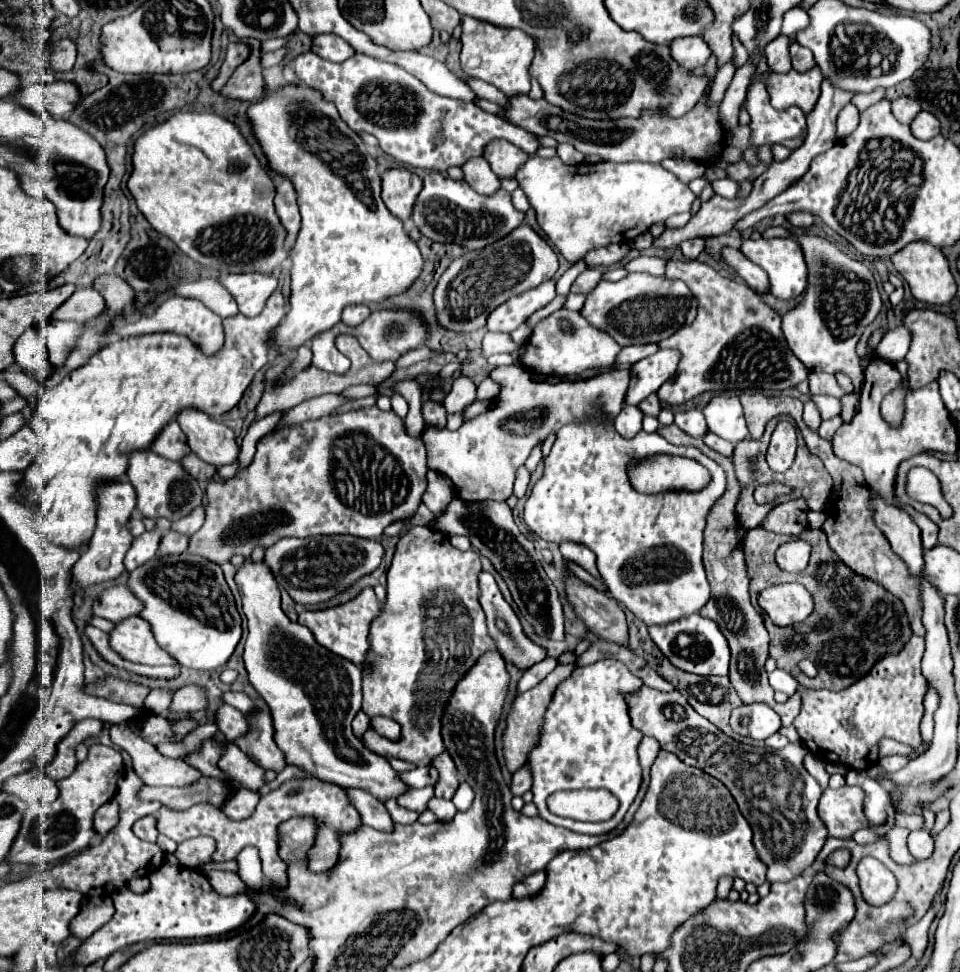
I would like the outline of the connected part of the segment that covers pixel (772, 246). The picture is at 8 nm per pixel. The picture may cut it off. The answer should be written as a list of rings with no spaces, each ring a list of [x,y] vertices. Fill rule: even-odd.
[[[746,237],[742,239],[742,247],[740,251],[752,261],[752,263],[758,263],[766,273],[768,273],[768,289],[774,297],[778,299],[796,299],[804,293],[806,289],[806,263],[804,263],[804,255],[802,255],[802,249],[800,245],[792,239],[792,237],[786,237],[786,239],[764,239],[764,237],[758,237],[758,239],[752,239],[752,237]]]

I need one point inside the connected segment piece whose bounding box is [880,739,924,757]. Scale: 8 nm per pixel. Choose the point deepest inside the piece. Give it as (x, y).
(887, 746)

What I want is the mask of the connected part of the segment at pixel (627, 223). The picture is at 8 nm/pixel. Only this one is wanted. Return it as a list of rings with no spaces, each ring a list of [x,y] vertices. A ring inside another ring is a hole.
[[[534,155],[534,157],[530,157],[530,159],[520,167],[520,171],[516,173],[516,181],[518,181],[518,187],[526,193],[530,207],[536,211],[536,219],[538,219],[542,231],[548,235],[548,239],[552,239],[552,243],[556,245],[556,249],[558,249],[558,251],[566,257],[566,261],[570,261],[570,263],[576,263],[576,261],[578,261],[586,251],[590,251],[590,249],[608,247],[610,243],[630,243],[630,241],[636,239],[642,231],[650,229],[654,223],[666,221],[670,215],[690,211],[690,207],[692,207],[692,203],[694,203],[694,199],[696,199],[696,195],[688,189],[688,185],[684,185],[674,173],[662,169],[658,163],[640,163],[640,161],[634,161],[634,163],[596,163],[596,165],[584,165],[584,163],[582,163],[582,165],[576,165],[576,167],[572,169],[572,167],[566,167],[566,165],[560,161],[560,157],[542,159],[542,157]]]

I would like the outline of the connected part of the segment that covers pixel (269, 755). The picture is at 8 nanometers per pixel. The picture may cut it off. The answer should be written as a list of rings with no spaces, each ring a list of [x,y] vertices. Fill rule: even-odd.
[[[262,705],[256,713],[248,715],[248,721],[250,721],[250,733],[236,739],[234,743],[264,769],[280,773],[288,763],[284,761],[284,753],[280,753],[278,745],[274,743],[274,727],[268,707]]]

